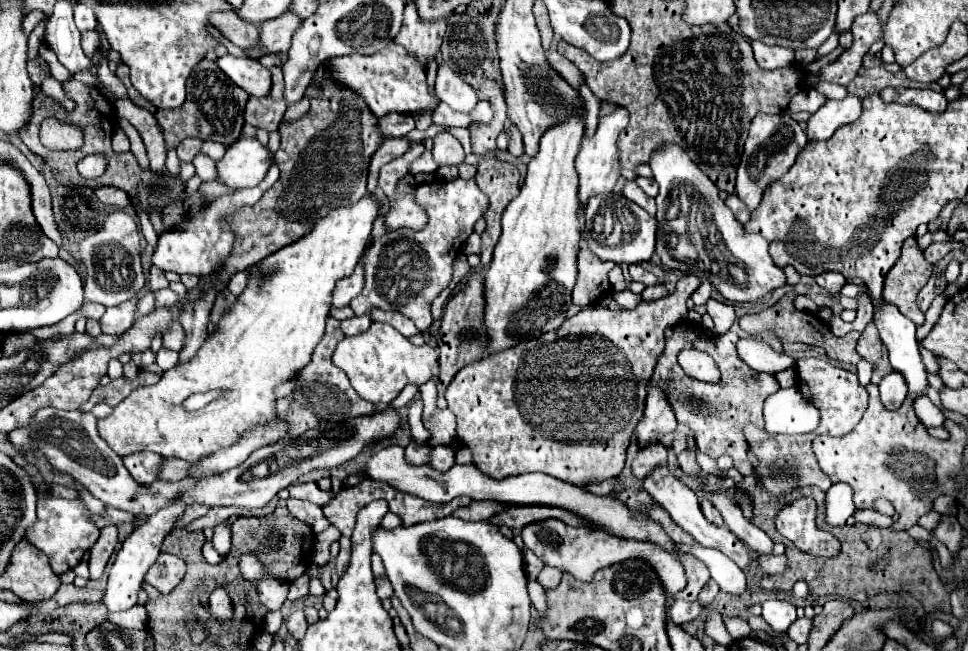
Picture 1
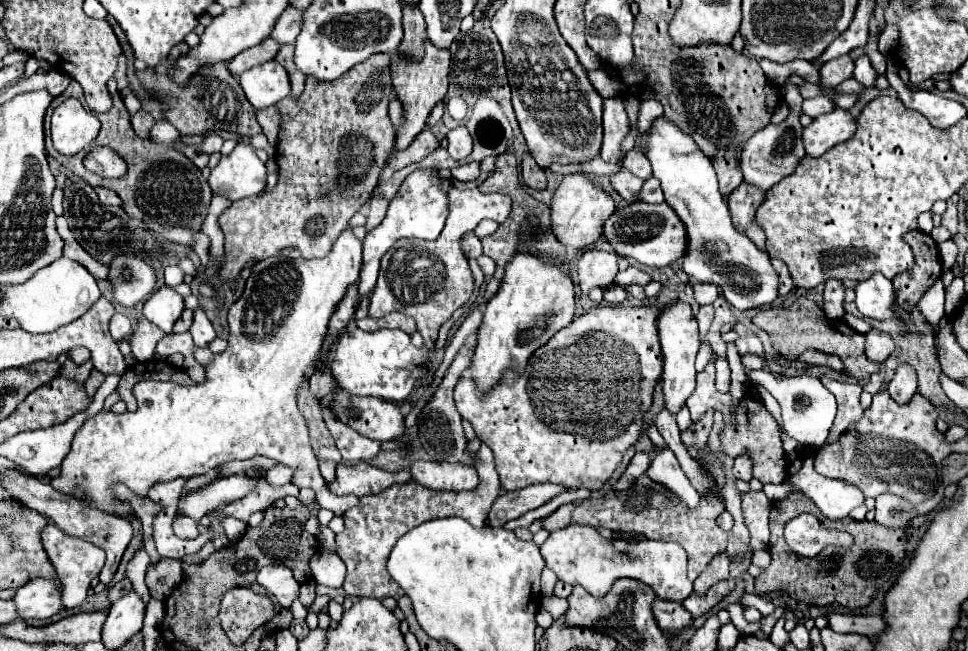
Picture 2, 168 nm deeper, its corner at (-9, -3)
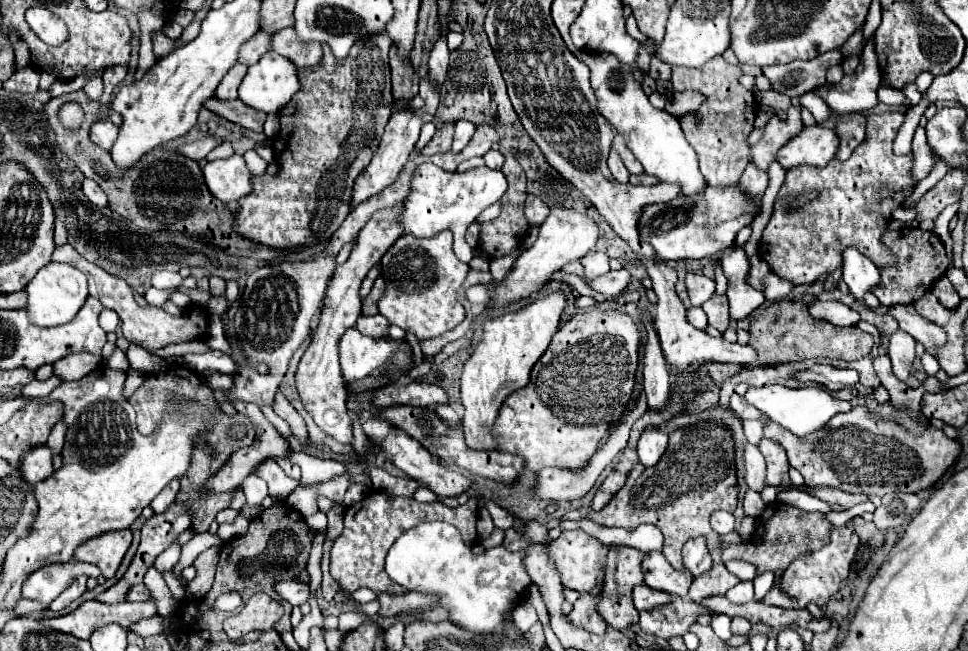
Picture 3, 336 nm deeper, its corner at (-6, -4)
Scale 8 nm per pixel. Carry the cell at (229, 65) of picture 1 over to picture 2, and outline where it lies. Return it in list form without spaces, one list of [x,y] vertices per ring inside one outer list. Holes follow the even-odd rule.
[[[277,60],[253,66],[251,70],[241,74],[239,82],[241,82],[241,88],[247,96],[247,100],[257,110],[277,104],[291,92],[291,82],[287,78],[287,70]]]

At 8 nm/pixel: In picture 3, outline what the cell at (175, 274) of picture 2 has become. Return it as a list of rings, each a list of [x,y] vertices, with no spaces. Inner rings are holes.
[[[156,271],[152,275],[152,285],[158,289],[178,289],[182,283],[182,277],[178,273],[168,273],[168,271]]]

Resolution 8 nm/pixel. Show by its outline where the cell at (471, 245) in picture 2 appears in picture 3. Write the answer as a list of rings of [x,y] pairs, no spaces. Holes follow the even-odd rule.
[[[422,163],[412,173],[412,183],[406,199],[402,201],[402,215],[398,219],[400,227],[404,227],[404,233],[410,233],[420,239],[430,239],[438,235],[444,229],[450,229],[454,233],[456,241],[456,257],[464,263],[470,263],[474,253],[472,247],[466,243],[464,235],[470,223],[478,217],[480,211],[484,211],[488,205],[496,203],[504,191],[506,191],[506,177],[502,171],[488,169],[488,167],[476,167],[464,173],[448,173],[432,163]]]

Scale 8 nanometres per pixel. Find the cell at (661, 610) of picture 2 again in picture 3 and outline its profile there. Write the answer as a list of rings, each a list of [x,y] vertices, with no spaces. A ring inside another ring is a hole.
[[[644,583],[634,587],[634,607],[638,611],[652,611],[658,607],[664,607],[672,601],[670,595],[666,595],[664,591],[654,591],[650,587],[646,587]]]

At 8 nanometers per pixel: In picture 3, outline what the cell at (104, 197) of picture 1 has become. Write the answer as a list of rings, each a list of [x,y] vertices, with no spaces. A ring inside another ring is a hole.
[[[85,179],[82,182],[81,189],[87,199],[98,207],[105,207],[108,205],[108,197],[102,188],[91,179]]]

